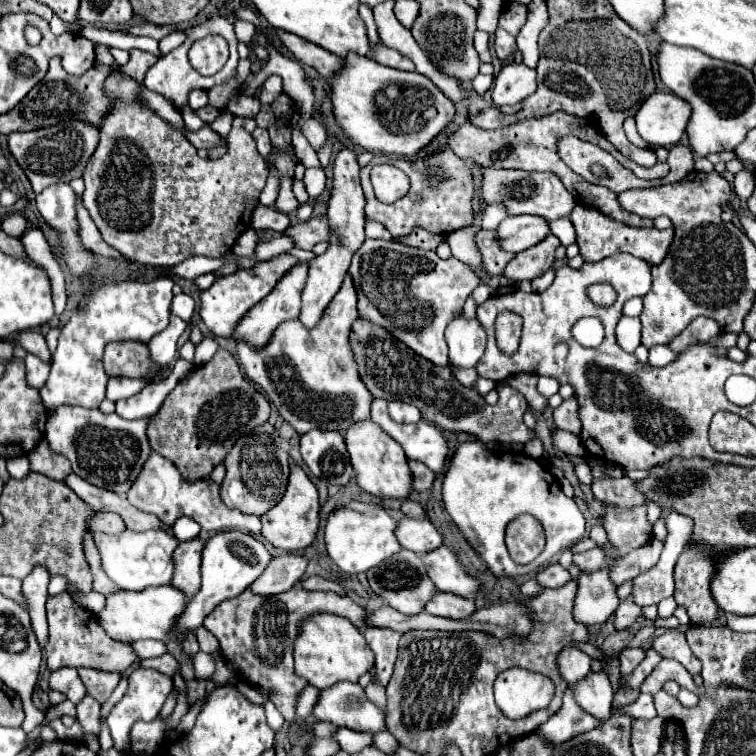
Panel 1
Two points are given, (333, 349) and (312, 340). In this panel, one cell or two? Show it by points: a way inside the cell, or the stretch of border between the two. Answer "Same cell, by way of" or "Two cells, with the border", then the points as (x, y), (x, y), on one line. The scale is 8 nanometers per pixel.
Same cell, by way of (322, 347)

